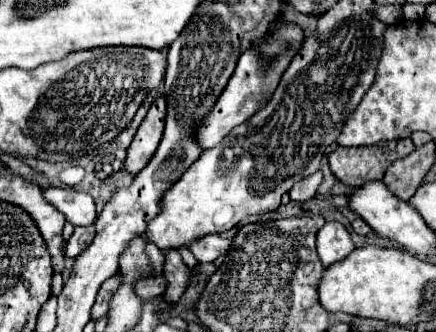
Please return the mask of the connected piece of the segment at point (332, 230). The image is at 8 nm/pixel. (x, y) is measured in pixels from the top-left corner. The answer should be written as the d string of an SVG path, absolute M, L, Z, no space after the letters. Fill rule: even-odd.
M337 220L327 222L317 232L317 252L319 252L323 266L329 266L337 260L343 260L353 248L355 246L353 246L353 240L351 240L347 228Z

